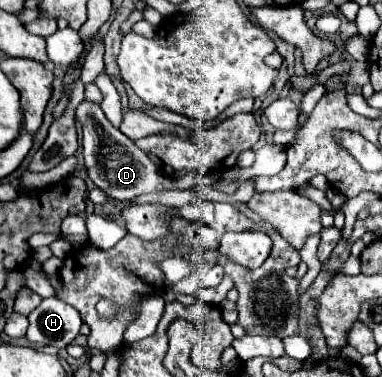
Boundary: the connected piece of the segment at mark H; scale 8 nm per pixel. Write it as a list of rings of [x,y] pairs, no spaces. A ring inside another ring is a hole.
[[[51,296],[29,314],[27,340],[39,346],[67,348],[77,338],[81,324],[81,316],[73,306]]]

